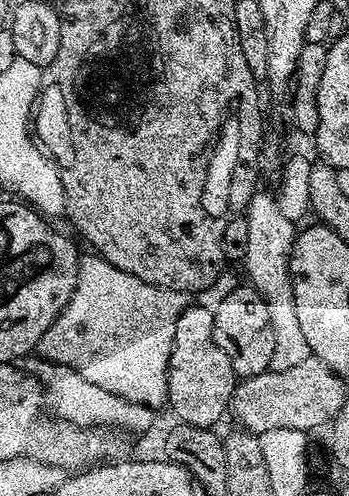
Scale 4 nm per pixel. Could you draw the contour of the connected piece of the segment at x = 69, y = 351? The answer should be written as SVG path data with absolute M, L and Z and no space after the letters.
M84 253L79 259L79 282L73 296L45 336L41 336L38 357L73 367L89 380L89 384L97 384L97 388L113 392L113 396L121 396L139 406L162 407L167 401L167 369L169 352L173 348L173 332L177 332L177 316L181 316L188 305L188 295L179 290L162 290L153 284L145 284L145 280L137 280L137 276L121 272L121 268L109 264L98 254Z

